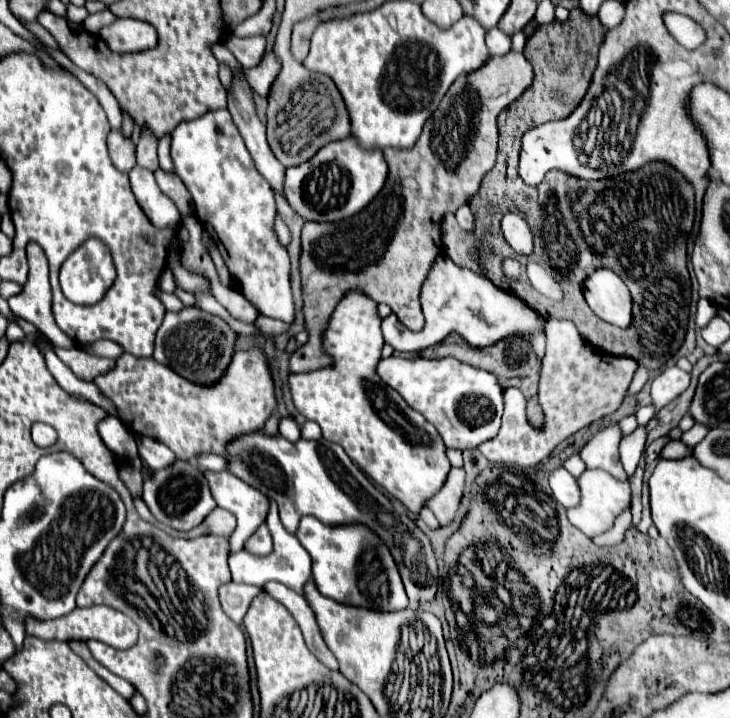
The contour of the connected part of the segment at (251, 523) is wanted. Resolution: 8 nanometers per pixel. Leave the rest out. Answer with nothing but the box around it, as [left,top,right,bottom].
[204,471,270,551]

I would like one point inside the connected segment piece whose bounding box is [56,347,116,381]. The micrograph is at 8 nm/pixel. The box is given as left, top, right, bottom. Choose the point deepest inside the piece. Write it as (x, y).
(86, 366)

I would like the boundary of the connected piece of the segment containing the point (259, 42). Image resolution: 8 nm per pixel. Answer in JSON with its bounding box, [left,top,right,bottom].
[224,33,266,69]

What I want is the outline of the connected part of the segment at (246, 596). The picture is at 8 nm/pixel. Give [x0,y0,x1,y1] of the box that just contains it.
[219,581,261,625]

